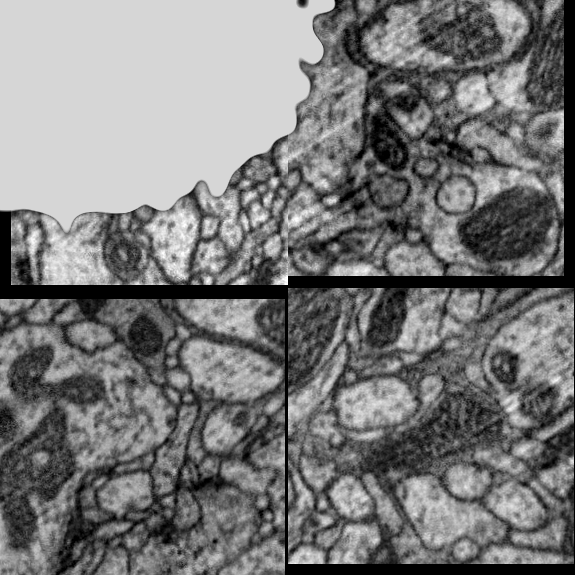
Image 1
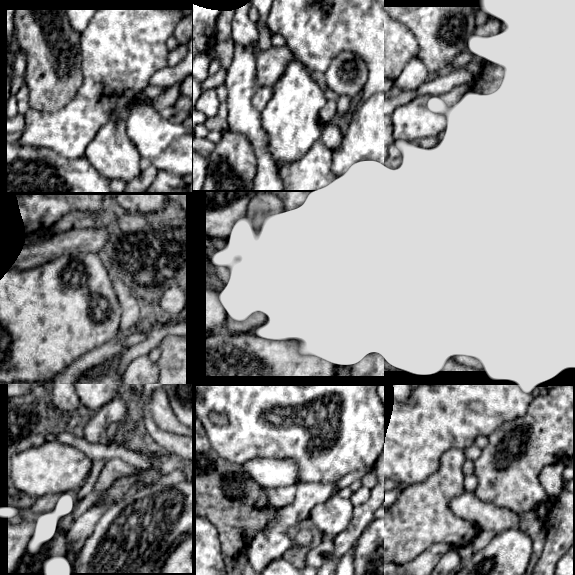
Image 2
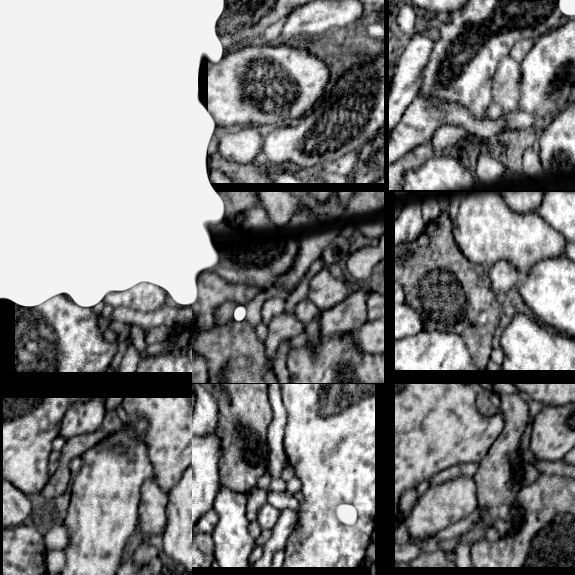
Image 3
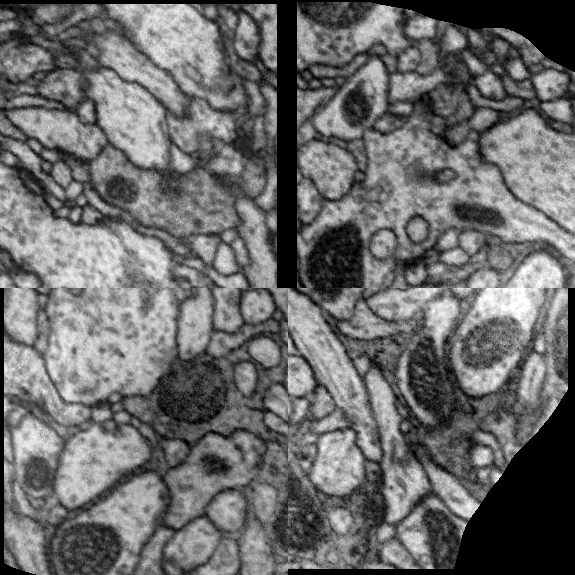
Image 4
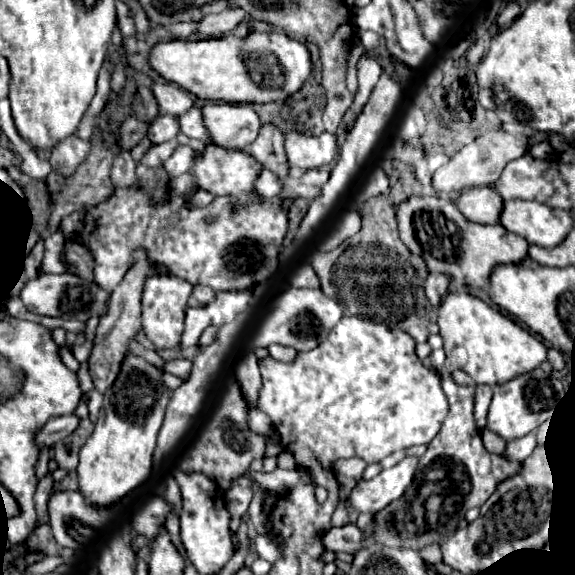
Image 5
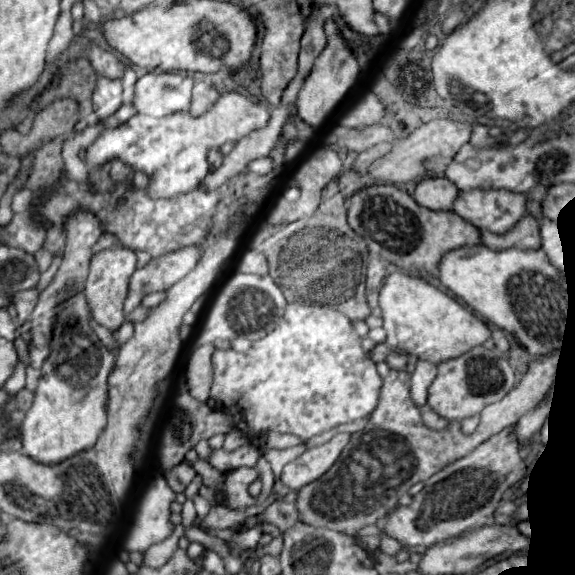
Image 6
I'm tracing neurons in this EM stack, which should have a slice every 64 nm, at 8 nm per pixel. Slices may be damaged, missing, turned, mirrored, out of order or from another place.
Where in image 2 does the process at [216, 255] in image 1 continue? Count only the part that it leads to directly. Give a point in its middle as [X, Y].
[270, 64]

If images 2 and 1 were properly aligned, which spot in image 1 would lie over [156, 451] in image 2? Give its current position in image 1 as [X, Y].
[555, 142]

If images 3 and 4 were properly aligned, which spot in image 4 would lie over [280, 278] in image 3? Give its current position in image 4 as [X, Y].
[268, 275]

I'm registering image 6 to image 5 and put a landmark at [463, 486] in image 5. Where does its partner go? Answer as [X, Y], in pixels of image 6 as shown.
[399, 462]

